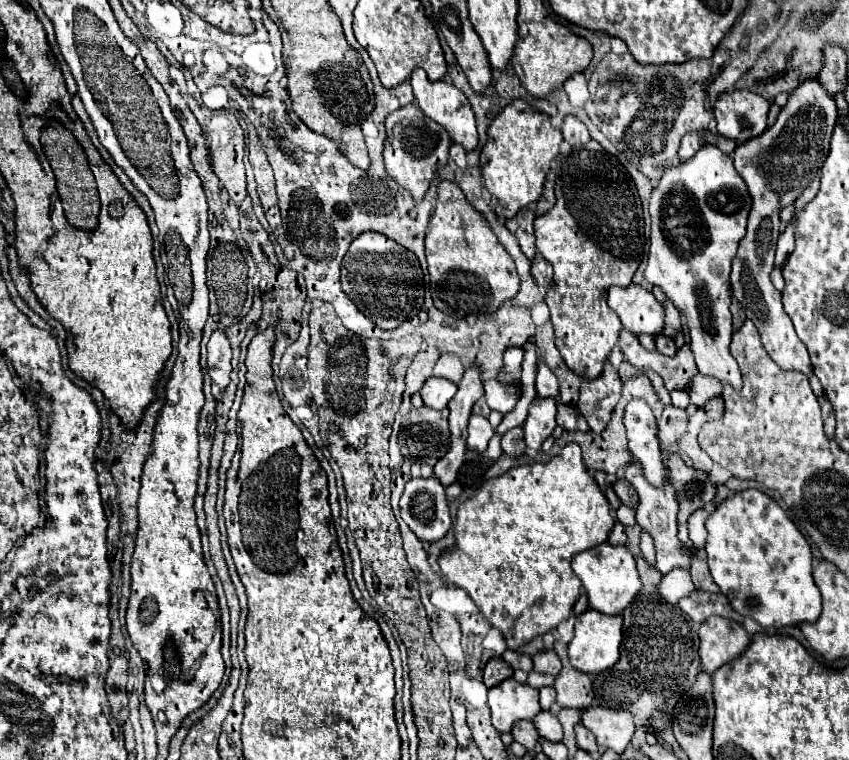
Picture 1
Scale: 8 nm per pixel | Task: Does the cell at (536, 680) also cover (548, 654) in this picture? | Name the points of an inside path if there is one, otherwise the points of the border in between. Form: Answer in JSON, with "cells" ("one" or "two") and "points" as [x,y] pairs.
{"cells":"two","points":[[533,670],[538,671],[539,673],[549,674],[555,677]]}

